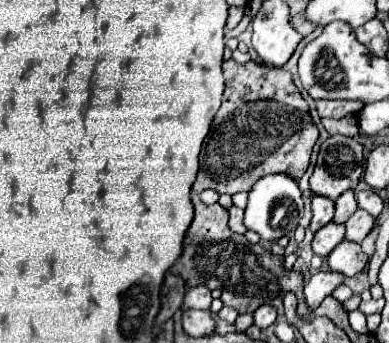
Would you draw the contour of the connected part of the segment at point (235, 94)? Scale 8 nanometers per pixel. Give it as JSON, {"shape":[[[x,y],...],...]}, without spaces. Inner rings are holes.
{"shape":[[[226,60],[222,70],[226,78],[224,102],[212,120],[212,132],[210,132],[210,138],[206,140],[202,160],[200,160],[200,170],[192,186],[192,192],[200,194],[202,190],[212,188],[218,194],[232,196],[236,192],[248,192],[256,180],[260,180],[266,174],[276,174],[276,172],[292,174],[298,180],[308,168],[312,146],[318,140],[318,128],[312,122],[308,114],[308,104],[298,92],[298,88],[294,86],[290,72],[282,68],[256,64],[256,62],[238,64],[234,60]]]}

